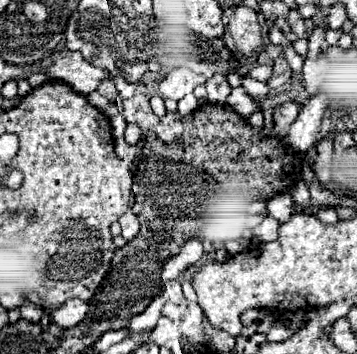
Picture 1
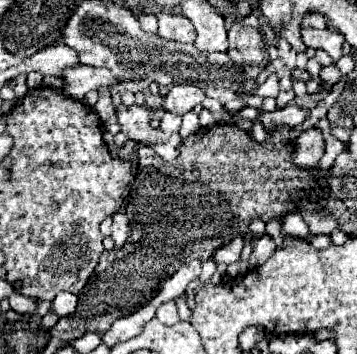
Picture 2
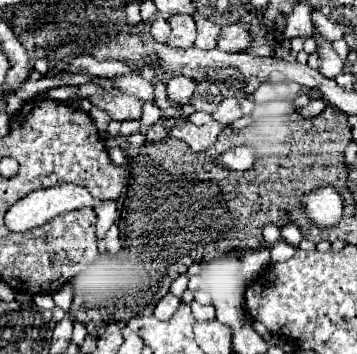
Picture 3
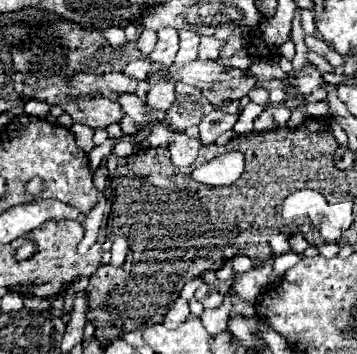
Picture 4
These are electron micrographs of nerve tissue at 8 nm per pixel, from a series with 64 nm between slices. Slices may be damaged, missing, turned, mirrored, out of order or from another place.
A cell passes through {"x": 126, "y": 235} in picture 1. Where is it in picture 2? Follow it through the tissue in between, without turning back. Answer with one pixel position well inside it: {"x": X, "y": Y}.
{"x": 121, "y": 231}

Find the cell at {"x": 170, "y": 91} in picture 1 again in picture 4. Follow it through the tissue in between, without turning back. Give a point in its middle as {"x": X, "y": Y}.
{"x": 163, "y": 94}

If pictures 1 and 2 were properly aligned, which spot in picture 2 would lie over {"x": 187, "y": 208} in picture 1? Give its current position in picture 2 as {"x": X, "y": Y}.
{"x": 190, "y": 225}

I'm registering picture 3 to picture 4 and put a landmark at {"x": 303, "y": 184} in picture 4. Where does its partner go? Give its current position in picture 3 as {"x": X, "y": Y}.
{"x": 319, "y": 172}

